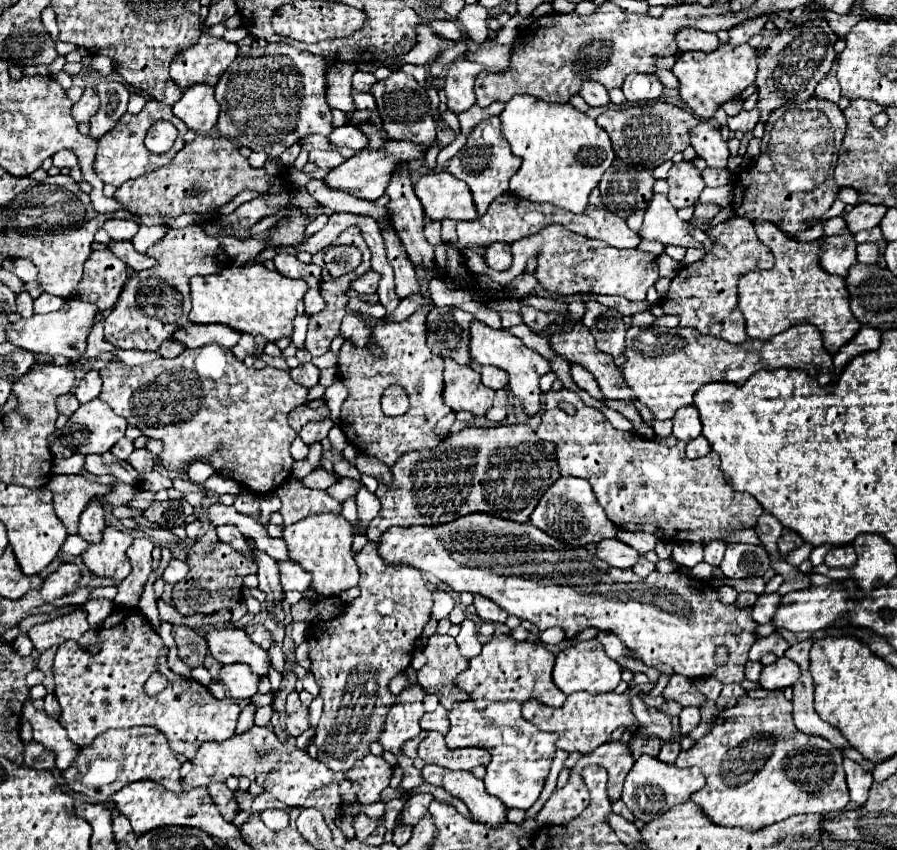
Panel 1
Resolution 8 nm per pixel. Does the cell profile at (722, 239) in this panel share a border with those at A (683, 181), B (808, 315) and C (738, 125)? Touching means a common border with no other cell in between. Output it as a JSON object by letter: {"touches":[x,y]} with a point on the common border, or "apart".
{"A":"apart","B":{"touches":[750,271]},"C":"apart"}

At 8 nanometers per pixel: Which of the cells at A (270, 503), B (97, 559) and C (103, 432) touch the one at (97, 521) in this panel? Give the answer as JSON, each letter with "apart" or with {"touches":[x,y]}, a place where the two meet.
{"A":"apart","B":{"touches":[101,538]},"C":"apart"}

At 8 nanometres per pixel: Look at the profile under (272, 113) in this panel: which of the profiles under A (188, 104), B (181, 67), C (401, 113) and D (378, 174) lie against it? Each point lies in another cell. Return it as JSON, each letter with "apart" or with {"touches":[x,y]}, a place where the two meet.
{"A":{"touches":[219,108]},"B":{"touches":[224,71]},"C":"apart","D":"apart"}

